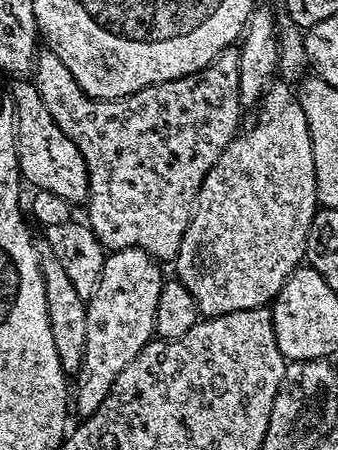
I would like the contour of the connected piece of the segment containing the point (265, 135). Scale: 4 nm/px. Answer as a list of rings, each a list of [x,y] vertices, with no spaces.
[[[286,83],[272,84],[271,88],[263,94],[263,100],[259,102],[257,112],[259,112],[259,118],[256,119],[255,126],[248,133],[246,131],[240,132],[232,139],[229,147],[221,155],[221,159],[217,161],[209,171],[209,175],[203,180],[203,185],[199,189],[199,200],[195,202],[194,214],[183,236],[179,254],[175,256],[173,262],[174,276],[187,288],[189,295],[193,295],[200,314],[204,318],[220,317],[233,311],[262,309],[270,306],[276,295],[281,291],[281,287],[290,279],[291,274],[300,268],[307,251],[307,236],[317,212],[313,143],[310,142],[309,123],[305,119],[305,113],[302,111],[300,103],[298,103],[296,90]]]

